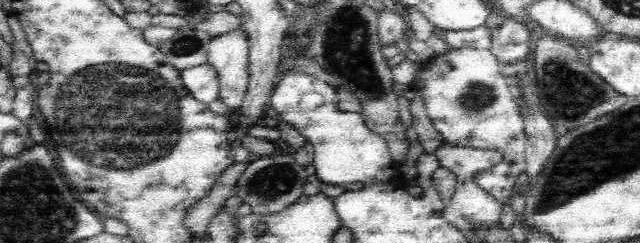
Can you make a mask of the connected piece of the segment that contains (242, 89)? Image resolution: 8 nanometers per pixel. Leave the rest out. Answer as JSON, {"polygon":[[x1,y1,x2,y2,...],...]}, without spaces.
{"polygon":[[242,21,238,29,212,38,207,47,207,61,216,68,219,77,219,100,230,110,238,110,246,97,250,83,250,38]]}

